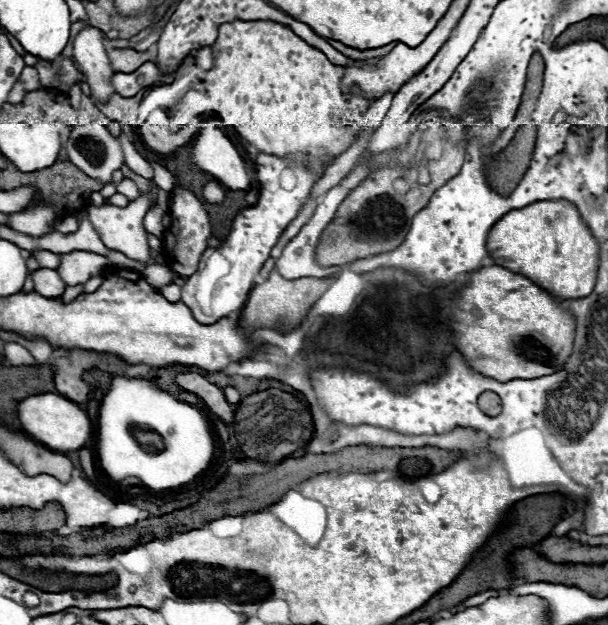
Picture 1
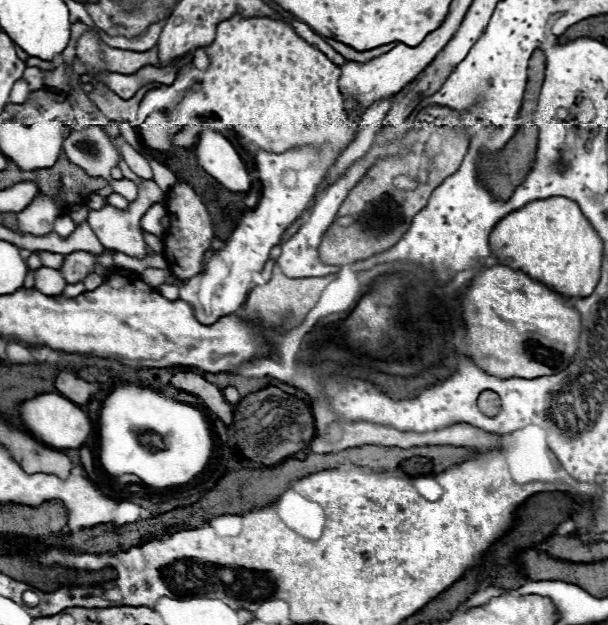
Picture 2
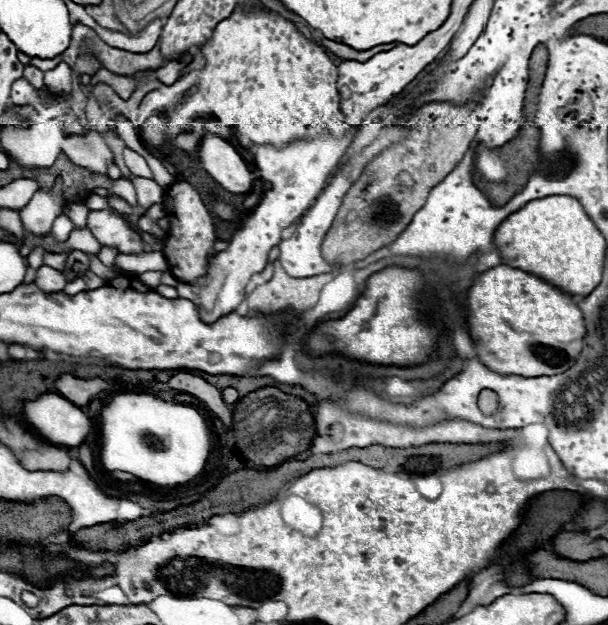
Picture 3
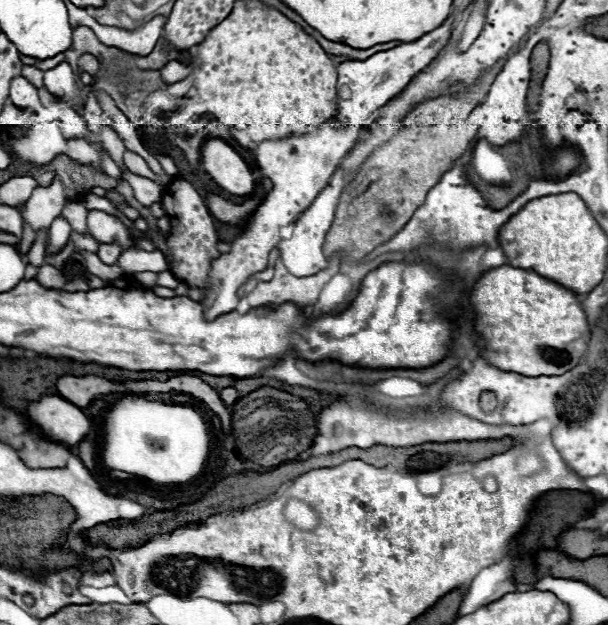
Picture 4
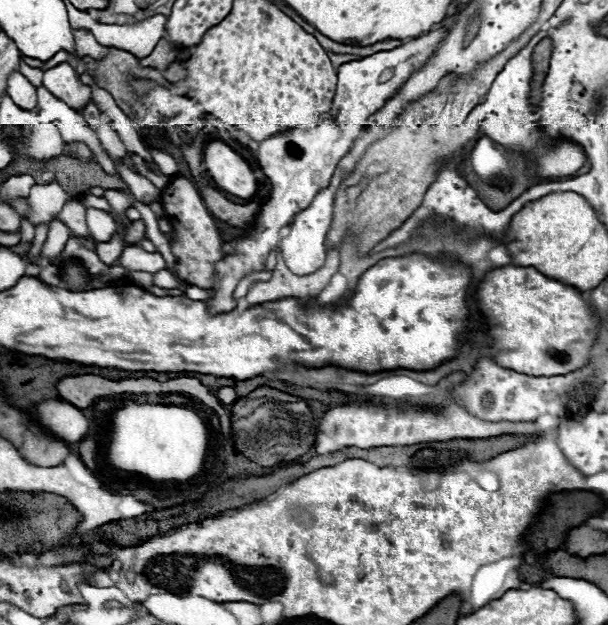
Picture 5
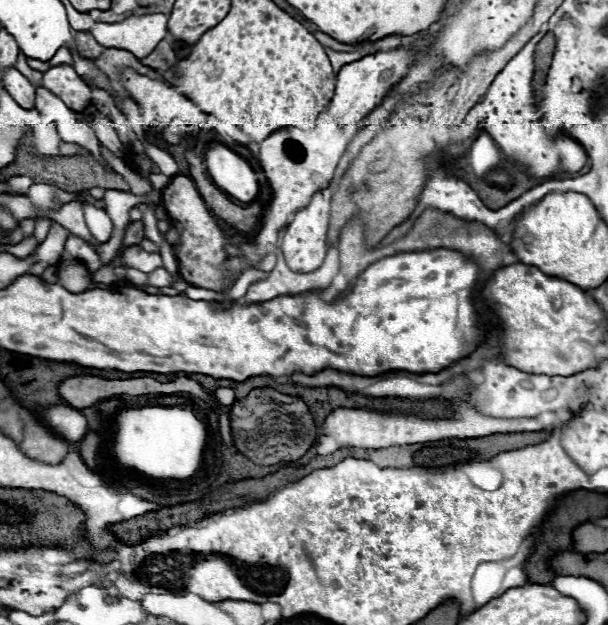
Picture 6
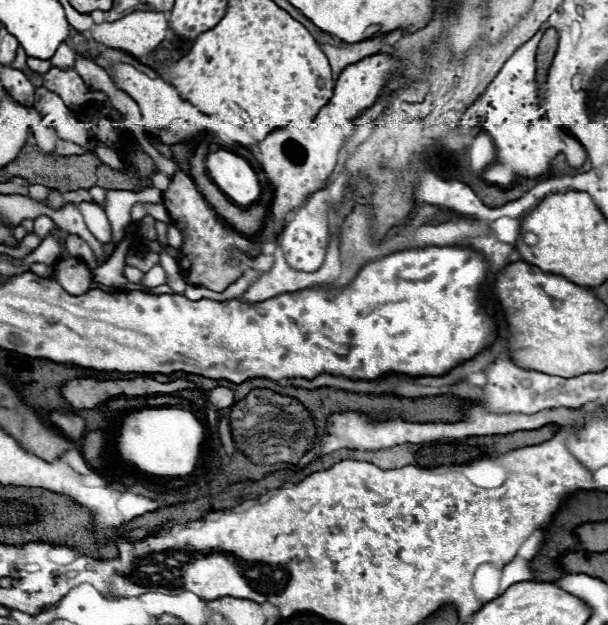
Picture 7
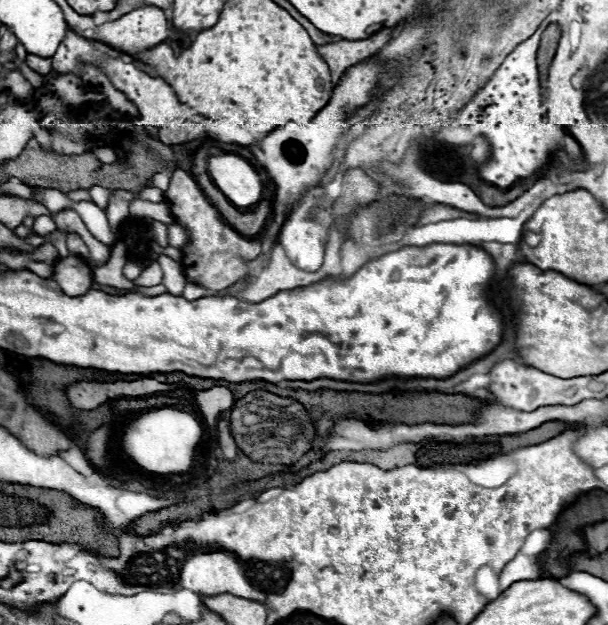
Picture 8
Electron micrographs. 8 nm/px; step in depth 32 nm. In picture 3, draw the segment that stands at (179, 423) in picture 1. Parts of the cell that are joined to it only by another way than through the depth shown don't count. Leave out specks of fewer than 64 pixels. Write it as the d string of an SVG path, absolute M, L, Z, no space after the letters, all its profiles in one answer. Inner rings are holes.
M126 390L116 392L102 410L102 464L110 472L128 472L156 486L184 484L204 470L208 454L208 426L190 406Z

